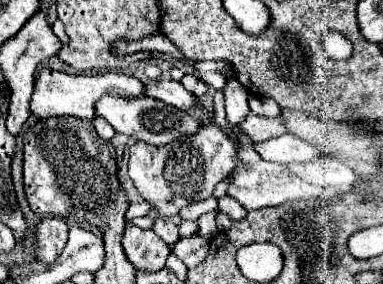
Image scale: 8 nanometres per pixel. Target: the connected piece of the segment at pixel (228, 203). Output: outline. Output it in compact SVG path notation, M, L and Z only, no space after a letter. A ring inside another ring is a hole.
M225 196L225 198L221 198L219 200L219 206L217 206L221 212L225 212L225 214L229 214L233 220L243 220L245 216L247 216L247 210L235 200L235 198L229 198L229 196Z

